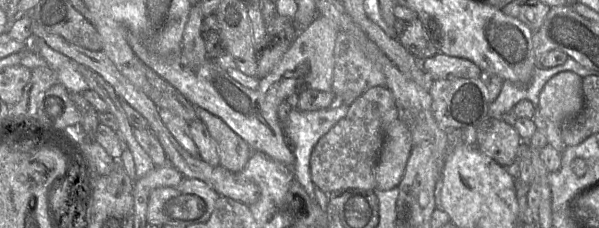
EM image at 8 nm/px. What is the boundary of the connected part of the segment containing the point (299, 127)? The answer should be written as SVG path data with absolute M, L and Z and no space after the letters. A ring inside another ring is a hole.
M350 105L317 111L302 111L293 108L284 124L284 134L291 137L295 143L293 152L296 158L293 167L295 180L299 182L312 199L316 199L316 186L311 179L310 173L312 150L319 139L346 116L349 108Z

